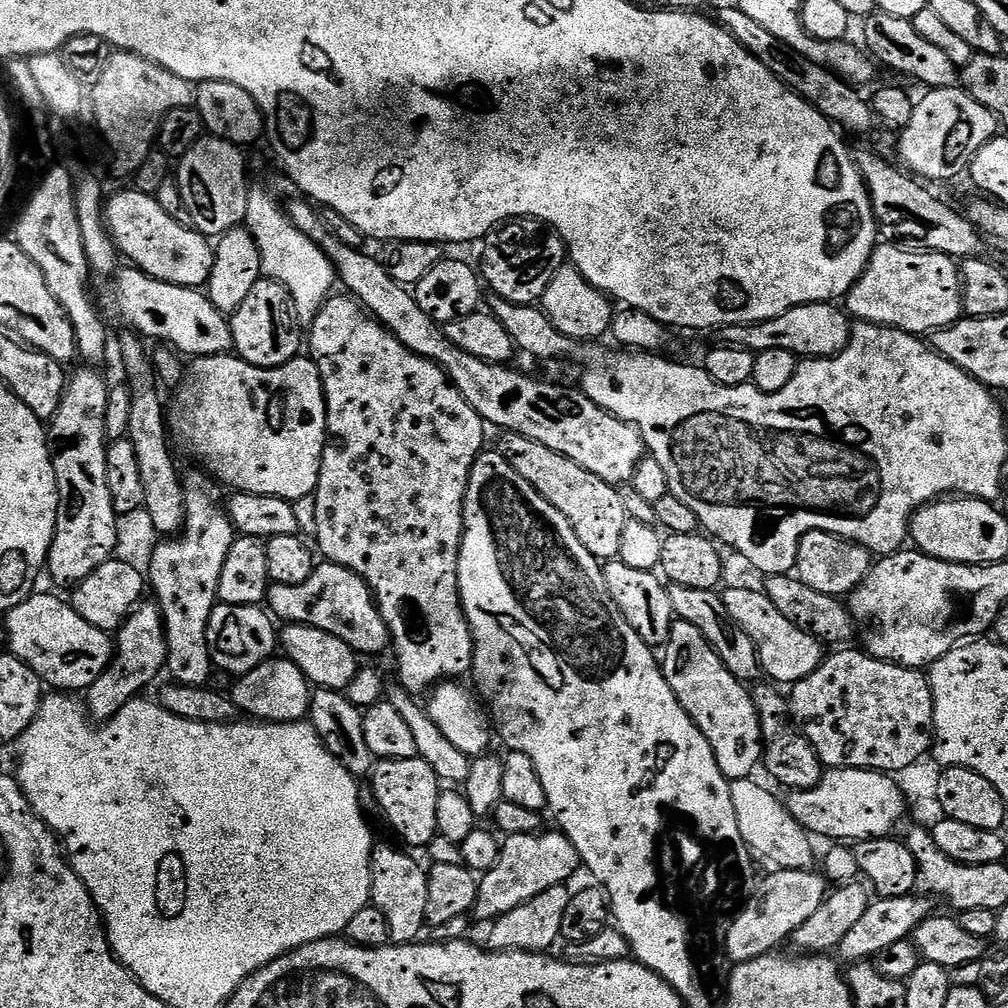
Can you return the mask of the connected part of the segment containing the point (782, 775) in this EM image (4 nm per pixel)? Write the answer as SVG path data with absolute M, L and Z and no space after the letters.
M757 683L751 689L752 701L756 704L756 713L760 715L760 729L764 732L764 754L762 757L763 767L768 767L768 772L780 784L785 784L785 789L801 792L802 790L810 790L814 786L818 786L818 782L825 774L825 767L821 764L818 754L814 750L814 746L806 739L800 729L789 720L790 704L779 687L773 686L771 683Z

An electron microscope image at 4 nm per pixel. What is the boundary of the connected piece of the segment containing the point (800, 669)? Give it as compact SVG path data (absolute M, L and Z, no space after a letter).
M724 588L722 599L730 618L748 635L750 642L754 642L763 675L769 681L780 686L796 684L802 678L814 674L814 670L818 670L826 658L825 645L819 638L790 622L790 618L779 612L778 606L774 606L774 602L770 602L763 591Z

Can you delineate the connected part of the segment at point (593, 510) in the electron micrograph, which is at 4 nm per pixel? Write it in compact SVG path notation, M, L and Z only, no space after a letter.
M515 434L501 437L498 451L502 459L514 466L514 470L518 470L518 474L522 474L522 478L526 478L526 482L530 482L530 486L534 486L534 490L538 490L538 494L566 518L566 522L570 522L574 534L578 534L578 542L590 550L593 558L601 562L617 559L622 550L622 530L626 530L630 518L620 497L620 488L602 482L598 474L582 470L578 462L570 462L570 458L550 450L550 446L542 446L542 442L534 438Z

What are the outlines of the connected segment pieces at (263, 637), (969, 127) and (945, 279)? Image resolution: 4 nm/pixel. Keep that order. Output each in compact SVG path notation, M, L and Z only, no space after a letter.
M217 603L208 623L208 653L213 665L239 678L254 670L254 666L273 659L275 652L272 651L278 648L278 628L275 626L273 617L263 607Z
M953 86L950 88L934 88L923 93L925 96L918 100L918 103L912 109L912 117L910 118L910 122L907 124L905 128L899 129L898 136L900 136L900 148L898 144L898 156L900 152L900 156L904 159L903 167L907 169L909 173L915 174L921 181L924 182L932 182L928 180L952 180L956 175L959 174L960 171L967 169L969 165L971 165L972 159L976 157L978 154L978 150L982 150L982 146L986 146L990 143L990 141L997 139L998 132L996 132L996 128L998 129L998 121L996 115L991 112L986 106L982 106L969 94L969 92L964 91L963 87Z
M892 242L881 243L873 250L866 270L846 297L846 311L849 317L865 324L882 324L886 328L897 328L919 337L952 327L961 319L963 310L960 264L953 257L941 252L909 250Z

